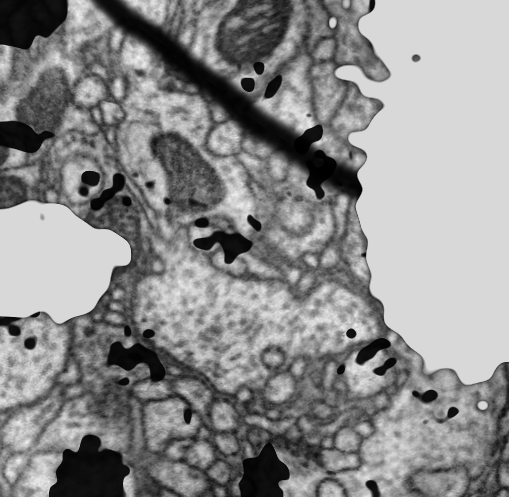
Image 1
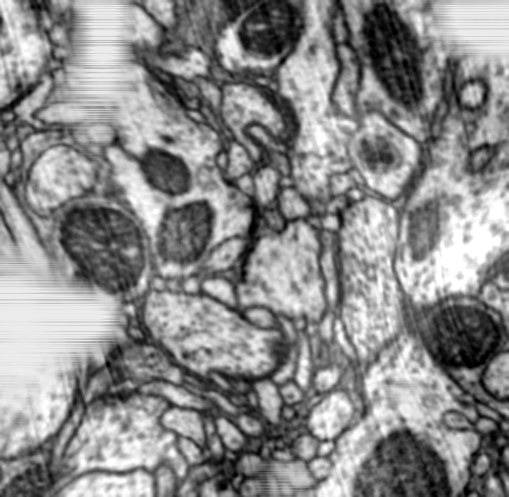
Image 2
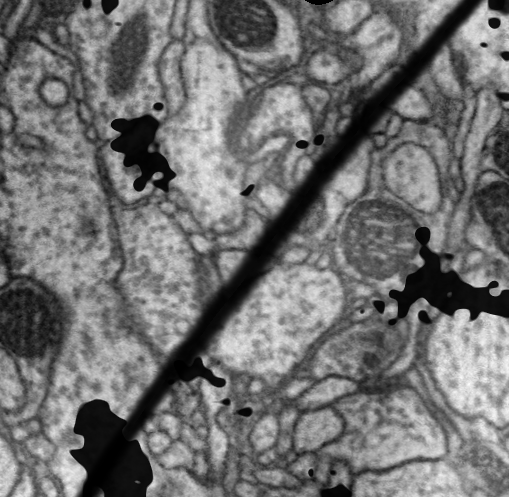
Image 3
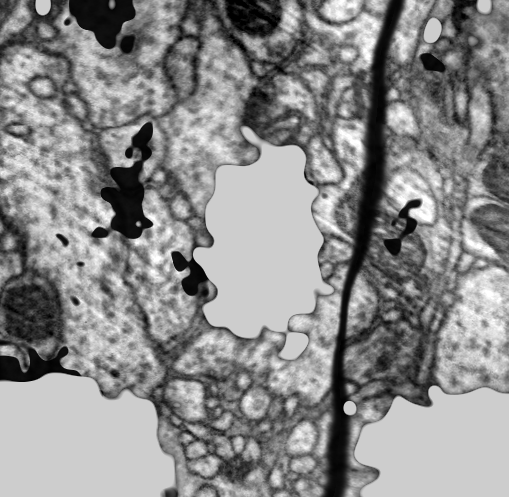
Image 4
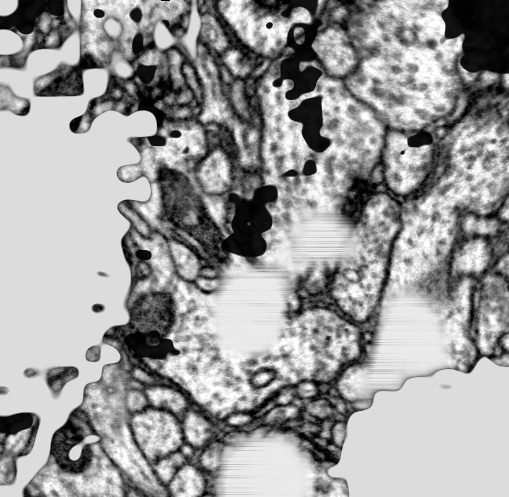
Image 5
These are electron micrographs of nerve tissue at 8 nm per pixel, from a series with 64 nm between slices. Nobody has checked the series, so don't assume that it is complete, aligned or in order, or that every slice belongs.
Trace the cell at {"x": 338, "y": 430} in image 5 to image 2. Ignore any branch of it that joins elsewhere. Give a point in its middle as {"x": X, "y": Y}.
{"x": 320, "y": 467}

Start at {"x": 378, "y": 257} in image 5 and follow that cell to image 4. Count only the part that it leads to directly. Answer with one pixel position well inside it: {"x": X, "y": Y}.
{"x": 160, "y": 269}

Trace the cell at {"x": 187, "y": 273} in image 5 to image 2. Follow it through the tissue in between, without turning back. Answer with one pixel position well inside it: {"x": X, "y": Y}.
{"x": 224, "y": 257}

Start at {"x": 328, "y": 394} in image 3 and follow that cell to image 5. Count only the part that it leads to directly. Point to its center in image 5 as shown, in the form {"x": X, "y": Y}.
{"x": 137, "y": 401}

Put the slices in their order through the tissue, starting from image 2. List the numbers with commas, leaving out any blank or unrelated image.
2, 3, 4, 1, 5

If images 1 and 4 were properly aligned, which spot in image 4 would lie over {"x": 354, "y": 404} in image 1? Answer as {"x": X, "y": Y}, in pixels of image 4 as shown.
{"x": 191, "y": 418}

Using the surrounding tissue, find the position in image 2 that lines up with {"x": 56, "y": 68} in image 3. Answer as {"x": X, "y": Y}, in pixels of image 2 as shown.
{"x": 471, "y": 67}

